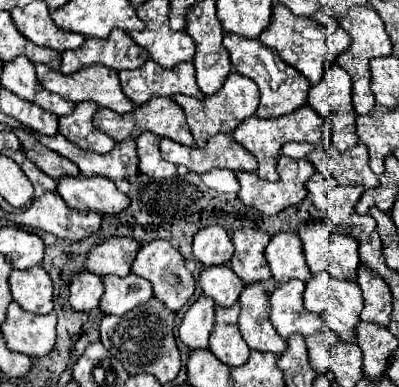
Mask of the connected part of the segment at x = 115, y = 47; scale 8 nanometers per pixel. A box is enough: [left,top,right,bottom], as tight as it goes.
[61,28,147,74]

